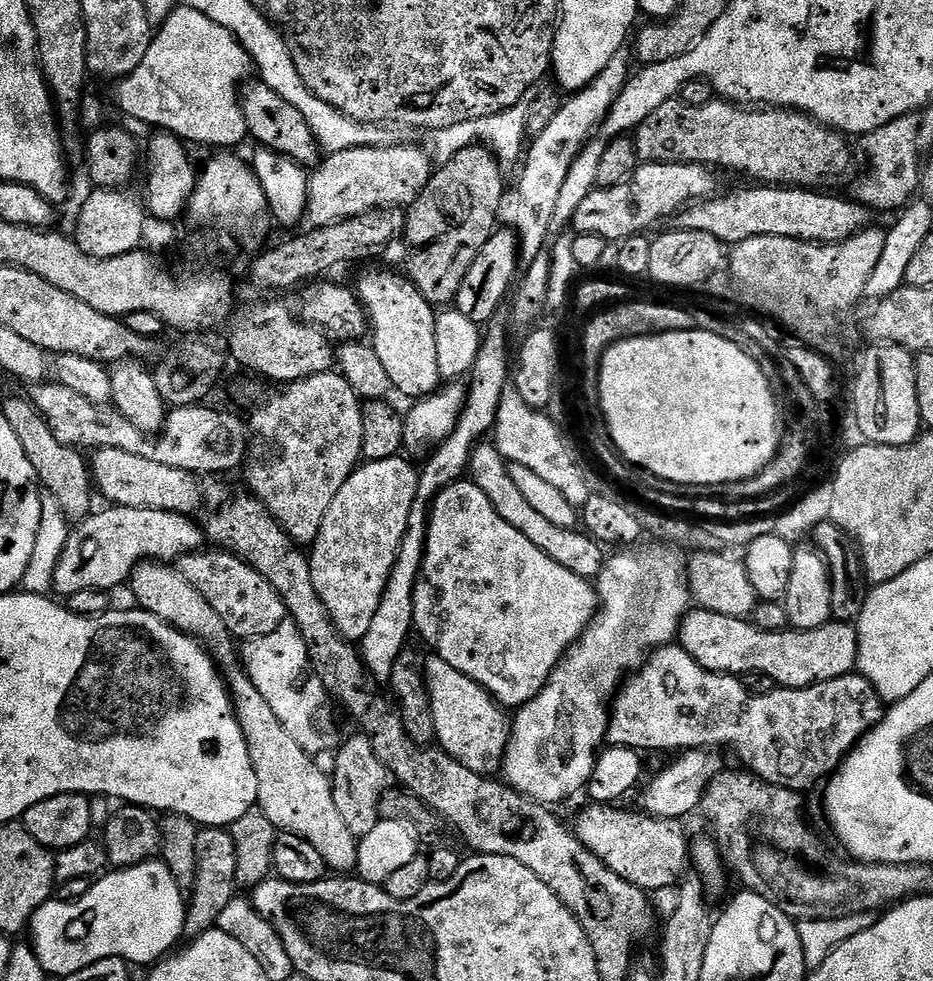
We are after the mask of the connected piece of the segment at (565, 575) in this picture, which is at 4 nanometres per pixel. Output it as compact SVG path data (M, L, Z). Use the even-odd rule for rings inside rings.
M461 478L455 484L446 486L436 495L428 513L428 533L426 534L422 566L414 590L414 618L412 623L418 636L420 632L421 638L432 647L431 651L435 655L442 657L446 662L450 662L450 666L454 666L454 670L466 674L466 678L478 682L478 686L487 690L497 704L505 709L515 710L521 708L526 702L533 700L548 684L550 674L560 665L560 660L564 657L565 652L587 630L597 611L598 597L593 581L578 578L578 574L570 574L570 570L558 566L558 562L554 562L554 558L542 554L542 550L538 550L538 546L534 546L534 542L526 539L519 530L514 530L514 526L510 526L510 522L498 518L498 510L494 510L494 506L490 506L490 498L486 498L486 494L482 494L482 490L478 490L478 486L473 484L471 479Z

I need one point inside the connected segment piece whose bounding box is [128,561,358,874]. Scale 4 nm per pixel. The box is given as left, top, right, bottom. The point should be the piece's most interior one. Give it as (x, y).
(296, 795)

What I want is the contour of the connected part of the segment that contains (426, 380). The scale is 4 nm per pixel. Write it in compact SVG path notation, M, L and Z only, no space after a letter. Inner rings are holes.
M372 268L360 276L354 291L368 312L370 347L378 354L378 362L386 369L388 384L396 387L404 396L419 398L428 396L441 387L442 377L438 370L438 338L436 337L437 309L412 285L407 275L395 276L384 268Z

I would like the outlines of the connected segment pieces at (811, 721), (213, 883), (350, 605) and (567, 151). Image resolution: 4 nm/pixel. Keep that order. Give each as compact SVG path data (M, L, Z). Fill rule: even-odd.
M671 643L657 648L641 668L635 669L620 685L610 705L606 740L618 748L634 748L645 753L656 752L659 748L671 754L689 748L729 748L752 775L779 788L790 788L804 794L820 779L831 777L868 729L883 718L885 711L886 705L872 683L859 674L811 684L809 688L778 686L770 694L755 696L741 677L706 670L698 666L684 648Z
M201 827L198 834L198 874L184 914L185 937L195 938L216 927L218 918L222 918L222 910L226 910L226 906L230 906L230 902L237 895L237 870L238 854L234 850L231 831L227 827Z
M403 455L361 463L334 494L322 530L310 546L308 565L318 598L330 610L330 618L344 639L359 642L370 630L382 602L390 570L398 558L406 522L416 501L420 474Z
M621 50L610 58L610 62L602 74L594 78L581 92L571 93L558 110L557 116L527 145L523 157L524 169L520 172L520 181L516 184L516 224L514 231L520 241L521 265L527 266L538 258L548 247L548 236L552 232L554 209L558 203L558 193L566 182L566 174L570 174L570 166L574 166L574 158L583 150L584 145L593 139L594 133L604 123L610 106L618 98L618 94L628 85L627 51Z

